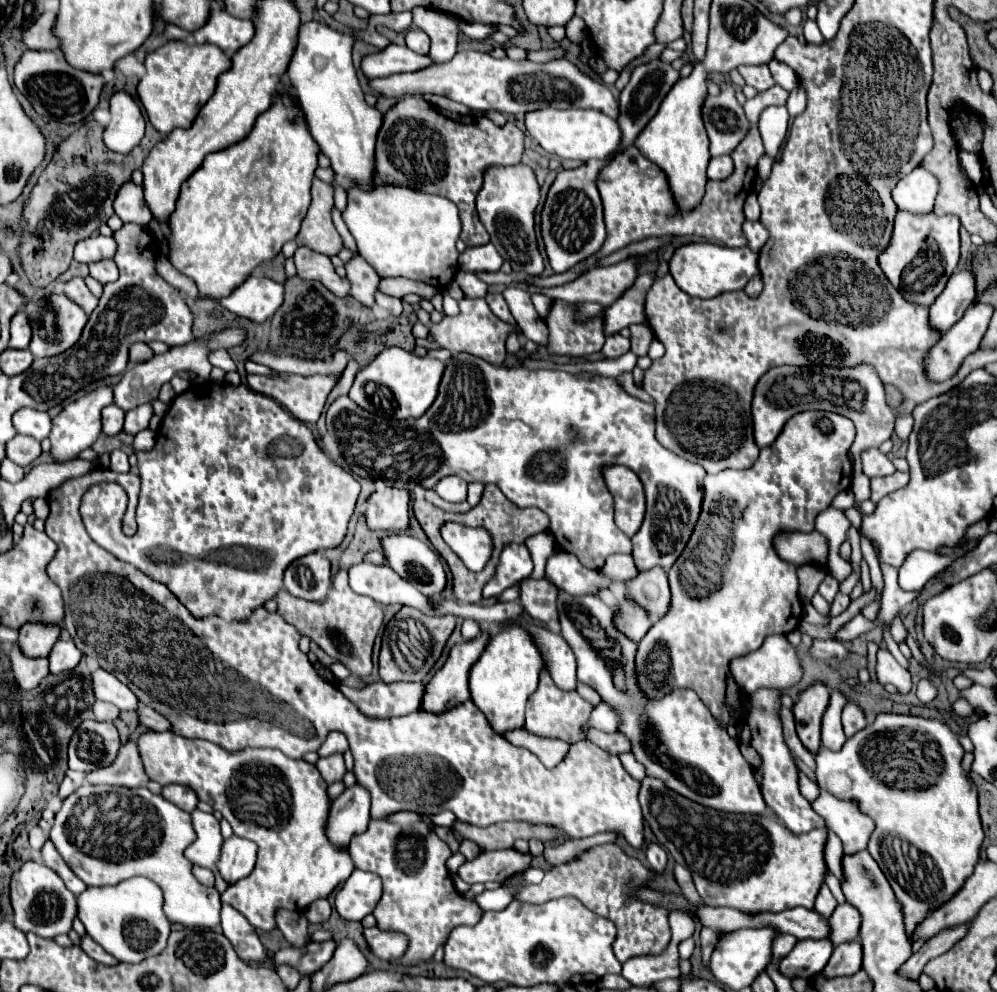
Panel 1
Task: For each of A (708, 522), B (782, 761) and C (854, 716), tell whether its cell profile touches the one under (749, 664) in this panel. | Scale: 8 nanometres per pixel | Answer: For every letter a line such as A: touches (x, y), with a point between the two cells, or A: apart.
A: touches (746, 655)
B: touches (765, 687)
C: apart

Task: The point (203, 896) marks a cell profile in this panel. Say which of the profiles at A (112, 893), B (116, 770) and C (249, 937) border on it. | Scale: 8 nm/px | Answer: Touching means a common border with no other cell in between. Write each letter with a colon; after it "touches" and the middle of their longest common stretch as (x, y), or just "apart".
A: touches (145, 877)
B: touches (114, 785)
C: touches (219, 914)

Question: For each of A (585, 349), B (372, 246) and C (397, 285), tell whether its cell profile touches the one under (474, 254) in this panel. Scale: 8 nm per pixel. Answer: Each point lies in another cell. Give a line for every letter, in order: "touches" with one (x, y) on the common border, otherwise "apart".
A: apart
B: touches (458, 261)
C: apart

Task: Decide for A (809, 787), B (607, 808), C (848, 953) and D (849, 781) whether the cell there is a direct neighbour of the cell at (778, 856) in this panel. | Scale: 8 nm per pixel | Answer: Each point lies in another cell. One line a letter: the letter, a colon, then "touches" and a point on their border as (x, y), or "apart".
A: apart
B: touches (639, 802)
C: apart
D: apart

